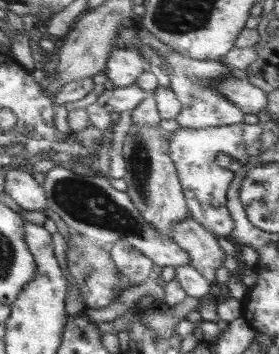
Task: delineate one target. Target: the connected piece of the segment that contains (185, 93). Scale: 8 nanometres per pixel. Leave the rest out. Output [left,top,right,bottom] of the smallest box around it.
[148,34,247,128]

